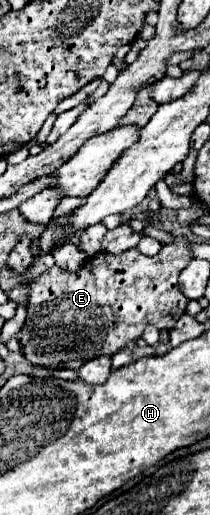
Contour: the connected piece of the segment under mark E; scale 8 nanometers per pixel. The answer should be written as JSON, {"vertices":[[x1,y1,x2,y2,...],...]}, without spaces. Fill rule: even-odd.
{"vertices":[[177,236,171,244,163,246,157,256,149,258,141,254,137,248,131,248,123,254,97,254,83,264,77,274,63,272,59,266,51,266,45,270,33,284,31,296,27,304,27,322,19,332,19,342,25,358,31,364,39,364,43,368,71,368,77,370,81,362,91,360,99,354,115,354,127,342,137,340,143,332,145,324,155,324,159,330,171,328,179,316,185,314,187,298,179,290,179,274,191,262,191,242,185,236]]}

